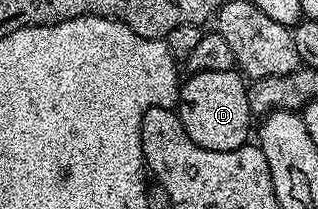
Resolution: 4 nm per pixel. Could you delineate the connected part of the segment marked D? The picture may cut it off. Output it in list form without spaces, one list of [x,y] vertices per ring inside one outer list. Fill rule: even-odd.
[[[235,70],[225,72],[201,72],[190,75],[180,85],[177,113],[189,140],[201,148],[217,152],[236,150],[248,141],[247,133],[252,133],[253,115],[247,99],[248,83],[242,73]]]

